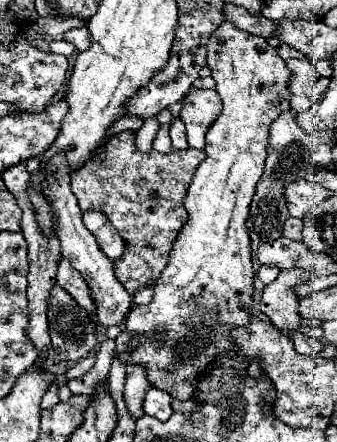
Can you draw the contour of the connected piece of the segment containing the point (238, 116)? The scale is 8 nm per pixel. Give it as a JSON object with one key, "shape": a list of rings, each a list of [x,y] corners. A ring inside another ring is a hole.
{"shape":[[[222,23],[208,41],[208,67],[212,69],[212,77],[216,81],[216,91],[222,99],[222,113],[212,123],[206,133],[206,159],[198,165],[194,181],[190,183],[184,205],[188,209],[188,223],[180,231],[176,245],[172,247],[168,265],[164,267],[156,293],[150,305],[136,305],[126,317],[126,329],[130,333],[150,333],[148,343],[140,345],[134,353],[126,357],[126,363],[142,363],[148,367],[148,379],[152,387],[160,387],[168,391],[172,397],[188,399],[194,395],[192,381],[204,373],[206,365],[212,365],[216,357],[224,349],[232,349],[230,329],[248,323],[252,315],[252,285],[254,285],[254,269],[250,261],[250,235],[248,235],[248,215],[250,201],[256,191],[256,183],[264,173],[264,159],[268,153],[268,127],[280,113],[290,109],[288,91],[292,71],[286,67],[284,59],[278,55],[274,47],[268,45],[264,37],[248,35],[234,25]],[[192,297],[198,299],[196,309],[204,309],[204,317],[192,317],[192,311],[186,311],[186,301]]]}

